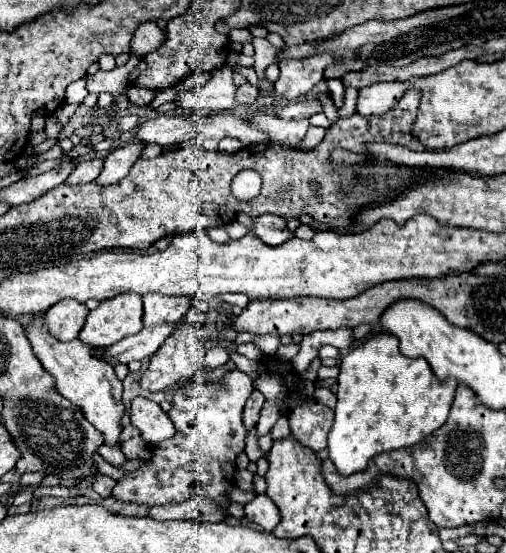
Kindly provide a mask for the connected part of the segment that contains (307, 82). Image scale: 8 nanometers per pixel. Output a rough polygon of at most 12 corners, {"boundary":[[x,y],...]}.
{"boundary":[[333,58],[279,62],[275,98],[291,102],[323,80]]}

